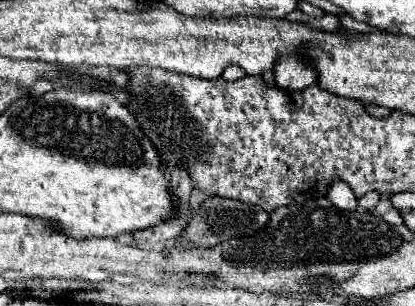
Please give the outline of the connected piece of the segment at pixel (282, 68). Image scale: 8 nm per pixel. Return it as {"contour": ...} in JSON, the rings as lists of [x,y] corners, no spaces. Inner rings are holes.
{"contour":[[[282,57],[274,69],[274,77],[278,87],[286,91],[304,91],[310,83],[314,83],[316,73],[308,69],[304,59],[300,57]]]}

